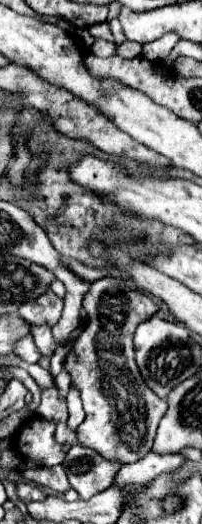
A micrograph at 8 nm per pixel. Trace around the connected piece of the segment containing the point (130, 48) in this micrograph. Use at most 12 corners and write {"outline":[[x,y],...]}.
{"outline":[[133,41],[121,43],[117,55],[135,57],[141,53],[141,45]]}

